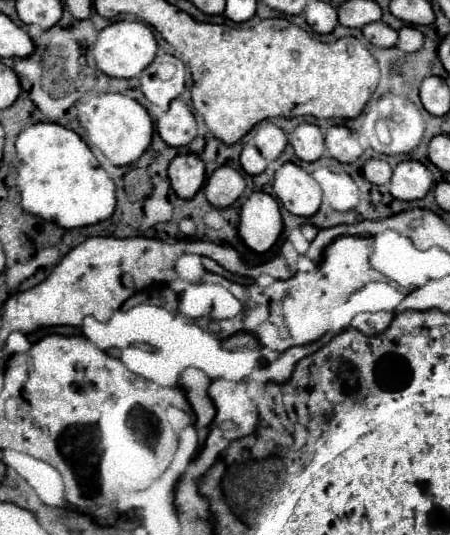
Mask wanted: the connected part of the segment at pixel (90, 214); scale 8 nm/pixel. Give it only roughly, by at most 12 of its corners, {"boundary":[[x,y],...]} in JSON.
{"boundary":[[57,123],[17,137],[21,207],[65,229],[115,211],[115,183]]}

